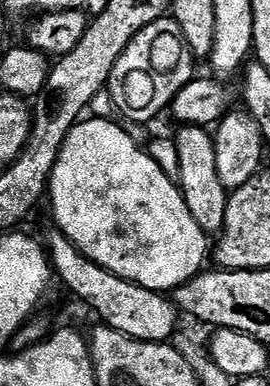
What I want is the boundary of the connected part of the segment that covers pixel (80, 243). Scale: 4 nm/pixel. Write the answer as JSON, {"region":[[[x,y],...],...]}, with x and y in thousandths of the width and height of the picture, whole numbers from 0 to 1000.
{"region":[[[333,306],[322,311],[293,311],[263,332],[248,347],[248,358],[233,368],[233,378],[215,396],[215,422],[200,427],[200,443],[185,451],[185,477],[178,484],[178,526],[200,541],[200,565],[211,593],[252,611],[263,632],[285,642],[300,658],[319,661],[356,684],[370,684],[389,699],[407,699],[430,715],[463,720],[496,731],[507,741],[530,741],[552,751],[589,756],[641,756],[656,741],[681,738],[704,723],[733,718],[741,702],[770,679],[770,637],[763,648],[763,627],[770,611],[741,591],[741,580],[726,580],[726,570],[711,570],[711,549],[696,549],[696,528],[681,518],[674,495],[648,464],[626,461],[593,435],[593,425],[578,425],[578,415],[563,415],[552,396],[537,386],[526,389],[496,370],[496,358],[467,337],[448,337],[422,316],[404,316],[393,306]]]}

